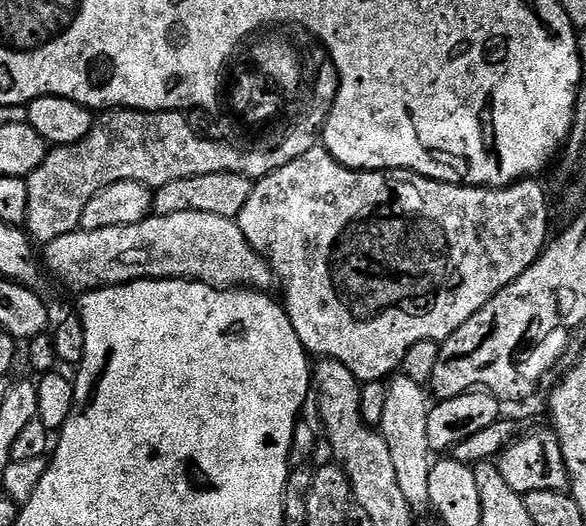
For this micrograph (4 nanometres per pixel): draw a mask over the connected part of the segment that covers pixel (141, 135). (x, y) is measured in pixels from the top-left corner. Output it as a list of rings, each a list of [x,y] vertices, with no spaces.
[[[331,63],[320,75],[320,87],[316,91],[315,113],[300,127],[300,132],[288,140],[283,150],[267,157],[251,157],[241,162],[235,146],[219,139],[203,139],[188,124],[187,114],[179,111],[129,111],[108,109],[95,120],[92,131],[86,137],[65,147],[53,146],[46,161],[35,173],[28,176],[30,210],[26,213],[26,231],[37,244],[43,245],[77,230],[82,221],[86,204],[102,193],[106,185],[118,181],[138,181],[150,188],[170,185],[170,181],[182,181],[182,177],[202,177],[210,173],[234,173],[250,180],[265,179],[270,173],[298,161],[302,153],[317,146],[324,130],[324,120],[338,97],[340,78],[336,66]]]

